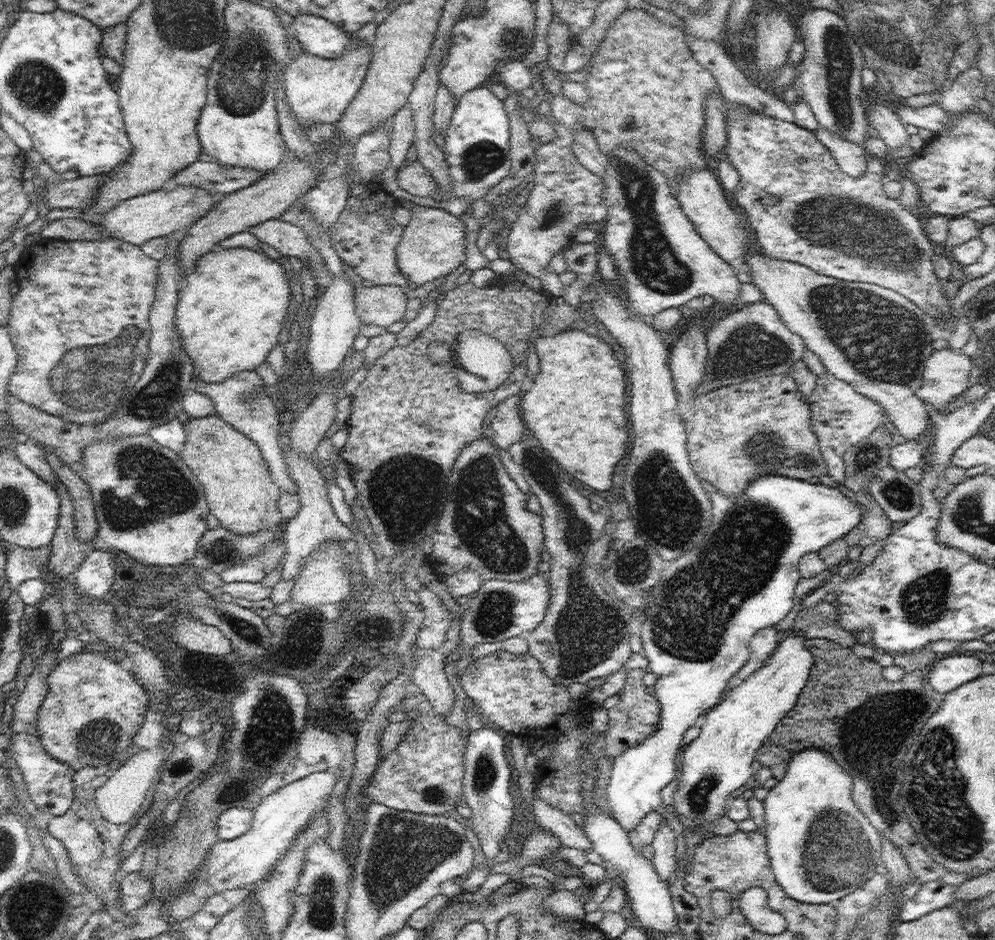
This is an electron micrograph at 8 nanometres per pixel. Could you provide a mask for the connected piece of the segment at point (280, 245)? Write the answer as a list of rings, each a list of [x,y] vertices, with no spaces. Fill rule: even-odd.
[[[268,219],[255,224],[248,230],[283,256],[293,261],[305,260],[310,264],[310,272],[321,292],[332,286],[334,278],[328,273],[325,261],[318,255],[317,248],[310,245],[305,232],[296,224],[280,219]]]

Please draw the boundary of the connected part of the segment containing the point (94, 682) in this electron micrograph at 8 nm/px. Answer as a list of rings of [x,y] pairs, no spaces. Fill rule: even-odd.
[[[80,652],[60,659],[58,666],[48,675],[48,694],[37,716],[37,738],[44,746],[44,751],[74,771],[86,766],[98,767],[103,762],[107,762],[113,770],[123,766],[134,749],[130,743],[140,731],[146,714],[152,709],[150,695],[134,673],[124,670],[120,662],[112,661],[105,653]]]

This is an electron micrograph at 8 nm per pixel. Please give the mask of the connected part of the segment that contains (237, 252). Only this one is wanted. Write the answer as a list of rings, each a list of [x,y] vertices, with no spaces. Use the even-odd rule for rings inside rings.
[[[235,248],[235,249],[213,249],[210,253],[204,254],[202,258],[198,258],[196,268],[192,274],[188,274],[184,278],[184,284],[179,288],[179,301],[176,307],[176,315],[174,315],[174,326],[181,334],[181,345],[186,350],[188,356],[192,359],[194,365],[194,378],[200,378],[202,382],[208,384],[216,384],[222,382],[226,378],[230,378],[232,374],[243,370],[254,370],[260,364],[264,363],[268,353],[274,346],[279,344],[279,336],[282,334],[284,327],[284,318],[288,313],[288,308],[291,302],[291,286],[288,284],[288,276],[282,265],[277,260],[269,258],[265,252],[258,250],[250,250],[250,248]]]

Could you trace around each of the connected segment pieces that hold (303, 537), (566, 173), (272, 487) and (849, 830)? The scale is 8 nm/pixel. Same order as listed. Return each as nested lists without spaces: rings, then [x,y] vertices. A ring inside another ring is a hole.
[[[291,443],[288,447],[284,448],[283,455],[287,460],[291,477],[295,480],[298,487],[301,505],[298,514],[286,524],[285,533],[281,534],[287,550],[287,554],[284,556],[286,560],[284,561],[282,579],[296,580],[301,571],[304,557],[310,555],[317,546],[321,546],[322,541],[326,541],[326,539],[338,539],[338,541],[350,545],[355,538],[355,534],[338,519],[338,516],[330,505],[327,476],[319,475],[317,467],[311,461],[301,458],[301,456],[293,452]]]
[[[553,124],[552,126],[556,137],[552,141],[536,144],[537,163],[533,173],[533,189],[526,204],[520,209],[517,219],[511,224],[506,250],[515,270],[521,270],[525,274],[540,279],[544,290],[556,298],[562,297],[565,286],[561,284],[558,274],[548,271],[549,262],[555,254],[563,253],[571,244],[570,234],[574,230],[580,228],[584,222],[586,224],[601,222],[606,218],[607,210],[602,204],[603,180],[597,174],[590,172],[574,156],[572,148],[574,132],[565,125]]]
[[[215,413],[202,418],[191,417],[190,419],[188,417],[188,423],[184,423],[183,427],[185,443],[179,454],[204,487],[209,512],[218,518],[219,526],[234,532],[234,534],[258,534],[262,530],[276,531],[283,518],[278,506],[282,492],[273,481],[267,462],[258,445]]]
[[[802,750],[764,802],[767,855],[775,880],[790,898],[835,904],[877,873],[883,838],[852,799],[854,782],[828,752]]]

